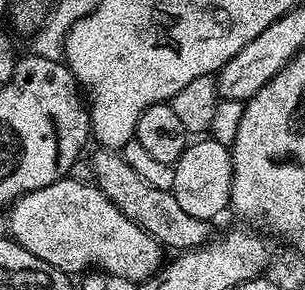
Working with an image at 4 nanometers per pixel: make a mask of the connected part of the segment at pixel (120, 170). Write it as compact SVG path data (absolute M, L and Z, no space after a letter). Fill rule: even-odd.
M98 147L94 151L91 164L95 184L129 220L139 224L160 242L162 247L173 248L175 252L184 252L197 249L210 241L213 234L210 228L212 225L208 221L187 214L170 190L147 185L118 151L108 150L105 147Z

